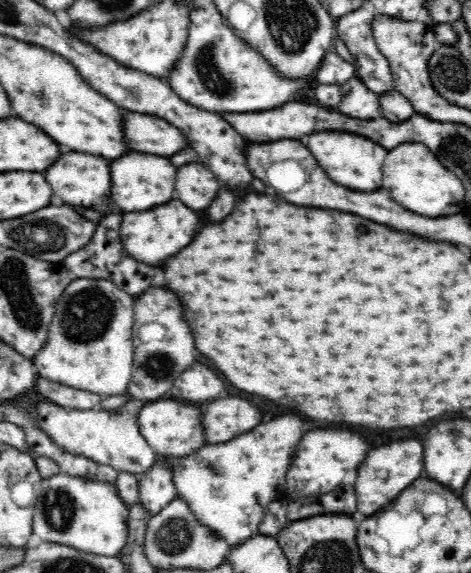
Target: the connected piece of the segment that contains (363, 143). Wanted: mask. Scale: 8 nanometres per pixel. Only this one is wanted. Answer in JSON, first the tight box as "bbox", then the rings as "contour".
{"bbox":[307,129,385,191],"contour":[[[325,129],[319,133],[311,133],[307,137],[307,147],[337,185],[343,185],[353,191],[375,191],[381,187],[385,149],[373,143],[373,140],[344,130]]]}

